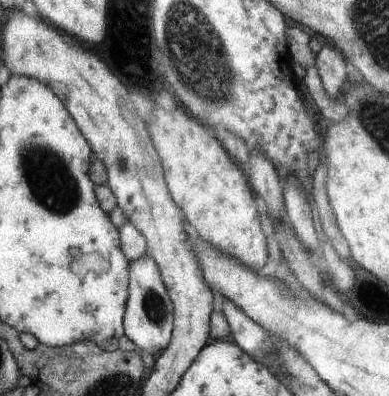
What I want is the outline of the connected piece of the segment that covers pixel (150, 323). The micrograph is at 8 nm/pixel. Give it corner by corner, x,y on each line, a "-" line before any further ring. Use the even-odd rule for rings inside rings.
147,254
129,264
129,293
123,316
124,334
135,343
137,349
143,350
156,360
169,345
174,326
173,304
169,292
161,279
159,267

